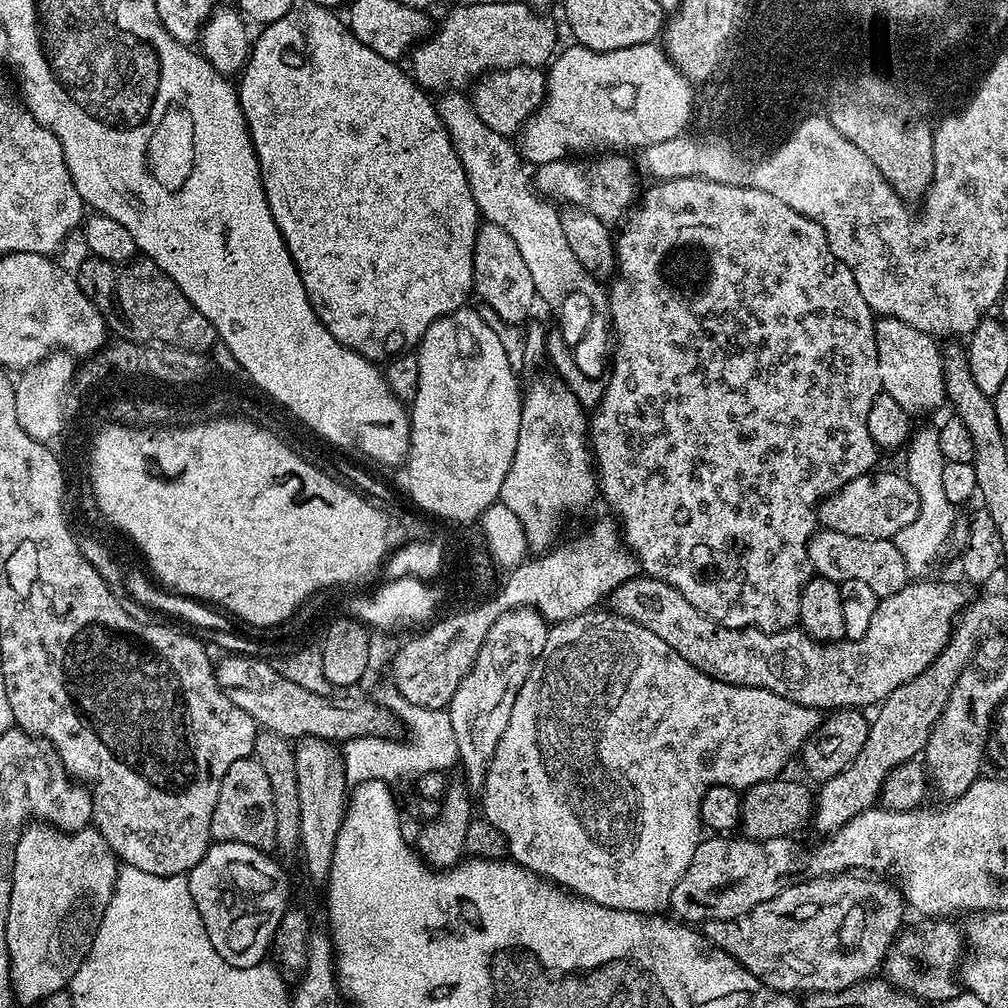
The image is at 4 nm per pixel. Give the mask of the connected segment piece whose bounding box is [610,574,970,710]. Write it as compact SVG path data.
M643 574L613 590L610 608L616 615L646 626L650 634L658 634L686 662L717 680L770 690L807 708L868 710L898 690L898 686L918 678L942 654L960 613L970 603L962 585L932 579L909 582L893 596L881 599L863 640L817 642L799 626L783 628L781 632L722 626L690 606L674 586Z

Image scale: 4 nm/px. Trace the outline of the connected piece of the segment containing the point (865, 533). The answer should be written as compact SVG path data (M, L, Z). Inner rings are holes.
M873 470L854 478L846 486L837 488L818 508L818 520L825 529L854 538L891 540L898 530L906 530L918 518L920 499L918 490L907 475Z

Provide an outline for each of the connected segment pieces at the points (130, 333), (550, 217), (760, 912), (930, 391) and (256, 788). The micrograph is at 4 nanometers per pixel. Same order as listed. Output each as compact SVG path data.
M88 258L78 271L78 279L80 288L92 299L105 324L121 340L136 344L157 340L184 351L205 354L217 347L218 337L211 322L202 318L202 314L194 310L190 298L186 298L176 283L147 258L136 258L122 265Z
M463 91L443 93L435 106L442 126L446 126L446 134L450 134L458 162L462 162L462 170L466 170L466 182L470 182L470 194L474 194L481 217L489 224L502 226L502 230L514 238L514 246L518 246L530 270L537 293L548 302L556 302L560 300L556 288L576 284L576 288L584 292L584 284L593 284L597 279L574 258L574 250L570 250L562 231L560 212L552 209L555 207L536 191L533 173L519 147L510 142L509 137L490 130L490 126L478 118L478 110L474 110L471 99Z
M868 874L815 876L812 880L801 880L795 884L791 884L789 888L783 888L774 898L770 898L766 902L754 906L754 910L742 914L736 920L715 920L714 922L706 922L702 926L702 934L710 943L714 946L718 946L730 958L734 958L739 962L750 974L754 974L754 978L758 978L761 984L766 985L767 988L773 988L776 992L811 994L813 992L837 992L838 990L846 990L846 986L854 986L859 980L869 979L869 977L875 973L872 971L874 971L875 968L877 971L877 969L883 965L884 958L887 956L889 948L892 947L898 933L901 931L902 925L905 923L905 921L903 922L904 912L906 913L904 893L900 891L895 883L887 884L884 880L887 879L873 878Z
M880 318L876 320L876 345L883 395L894 398L909 414L945 407L944 358L941 345L933 337L901 320Z
M255 758L234 762L234 766L226 770L226 778L222 778L222 786L218 790L218 802L214 802L210 834L213 841L222 844L245 844L266 853L276 848L274 794L270 794L266 770L262 770Z

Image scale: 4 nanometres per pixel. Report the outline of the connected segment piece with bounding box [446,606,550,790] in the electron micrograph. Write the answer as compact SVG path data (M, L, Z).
M531 607L517 608L515 612L504 612L490 626L490 634L486 634L486 642L482 642L482 650L478 650L478 658L466 674L462 686L454 690L454 698L447 706L450 726L454 730L454 742L456 743L456 754L459 767L464 767L462 779L469 789L483 789L486 782L486 770L494 758L494 750L502 738L502 730L506 730L506 722L510 722L510 710L514 710L514 698L518 698L518 690L526 682L530 670L539 662L544 653L546 638L550 624L539 612Z

